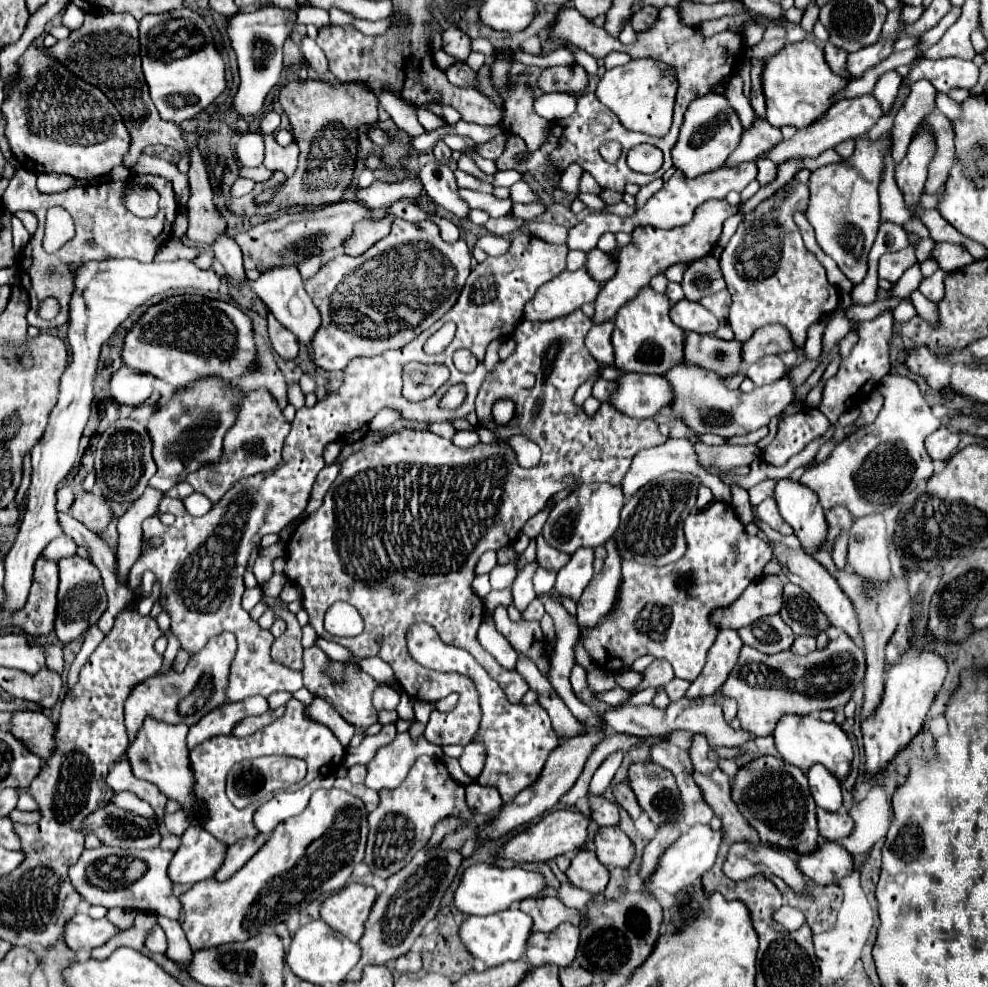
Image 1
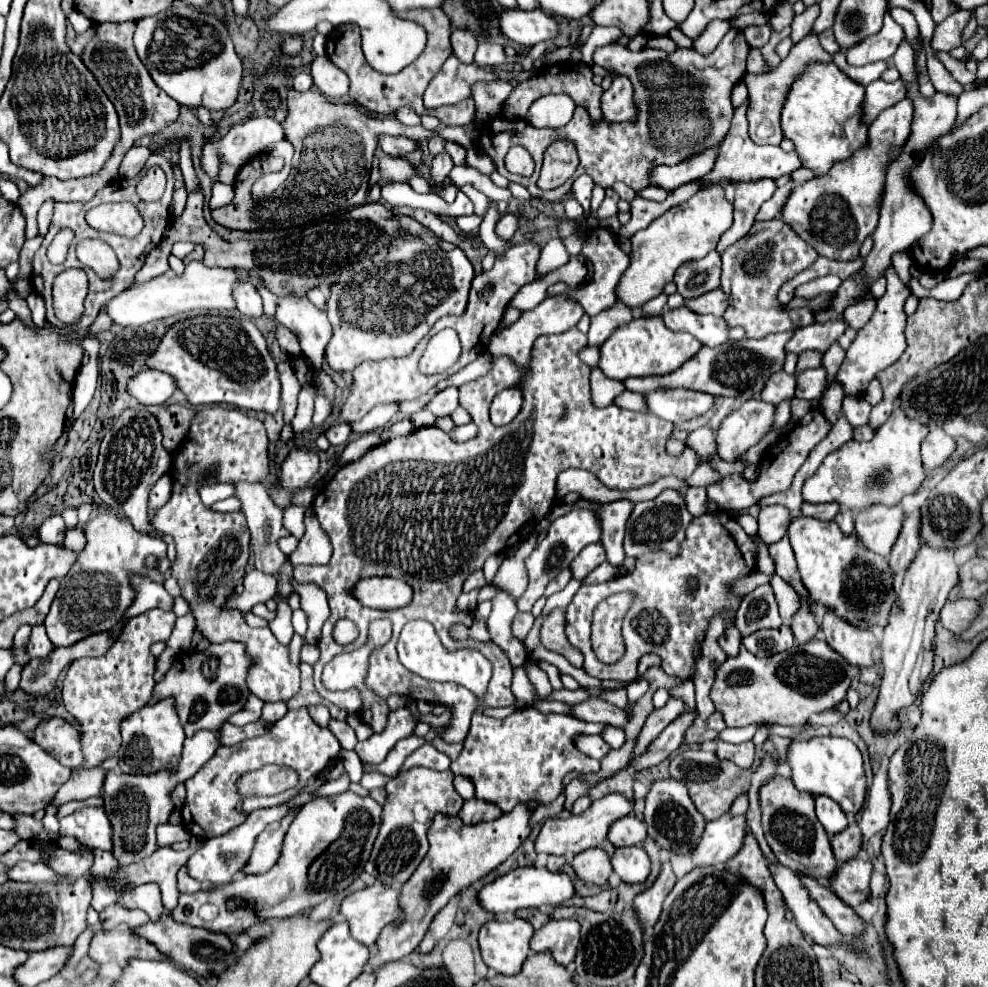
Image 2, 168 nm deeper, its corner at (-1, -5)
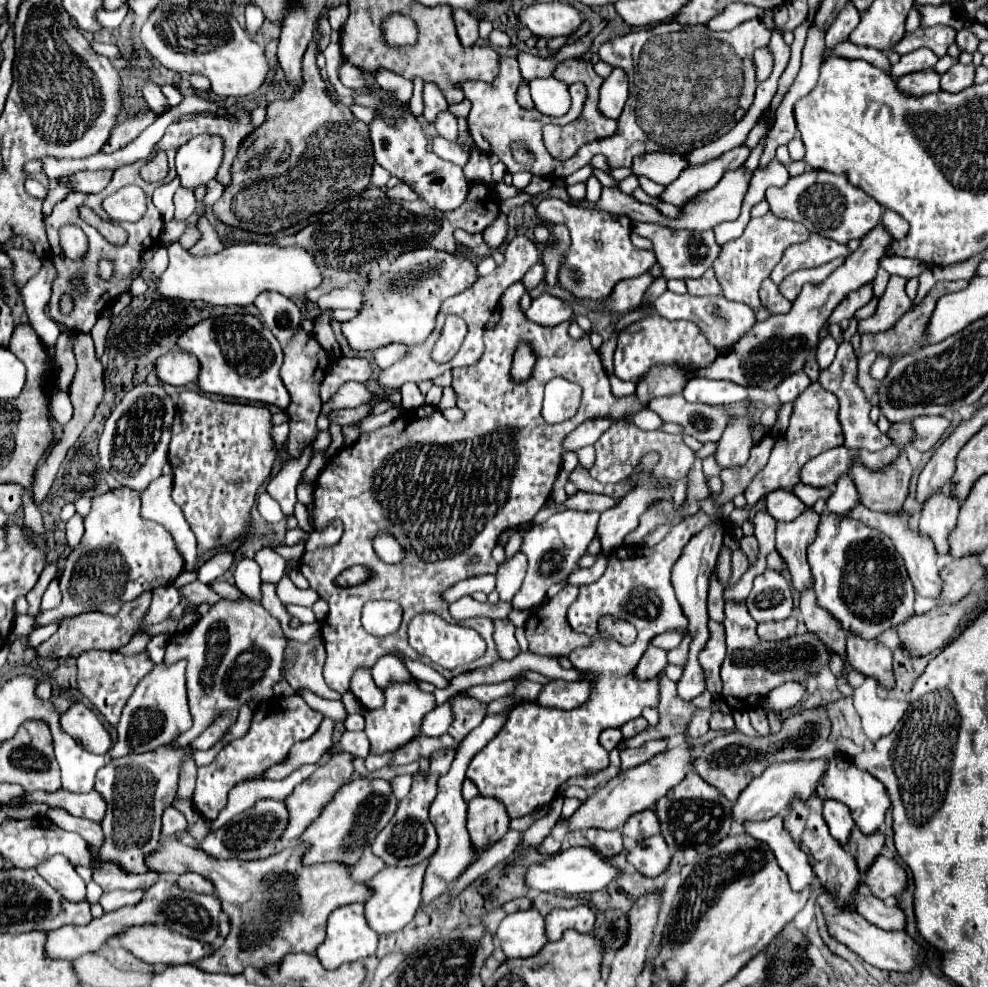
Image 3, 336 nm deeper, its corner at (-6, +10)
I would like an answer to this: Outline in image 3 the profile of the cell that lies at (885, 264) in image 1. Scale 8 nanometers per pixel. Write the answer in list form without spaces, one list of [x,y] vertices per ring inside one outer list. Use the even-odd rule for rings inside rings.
[[[812,233],[804,243],[798,243],[786,249],[782,261],[776,265],[770,279],[778,285],[786,275],[802,267],[818,267],[822,263],[828,263],[834,257],[846,257],[846,255],[848,255],[848,247],[832,239],[826,239],[818,233]]]

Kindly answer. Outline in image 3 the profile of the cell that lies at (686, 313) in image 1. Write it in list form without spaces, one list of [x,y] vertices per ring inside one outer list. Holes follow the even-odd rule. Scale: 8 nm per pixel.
[[[666,291],[654,301],[654,309],[666,319],[686,319],[696,323],[706,335],[706,341],[710,341],[710,345],[714,345],[718,351],[726,351],[730,345],[734,345],[734,341],[738,341],[738,337],[742,337],[742,333],[748,333],[748,329],[756,323],[756,311],[750,309],[750,305],[728,301],[724,295],[694,297],[688,293],[676,295],[672,291]]]

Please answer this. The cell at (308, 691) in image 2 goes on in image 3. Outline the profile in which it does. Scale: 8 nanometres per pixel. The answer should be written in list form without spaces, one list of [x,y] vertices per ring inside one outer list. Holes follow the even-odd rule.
[[[312,637],[310,641],[288,641],[286,653],[286,681],[298,691],[308,687],[324,699],[340,699],[340,695],[330,689],[324,680],[323,665],[326,660],[325,644],[322,637]]]

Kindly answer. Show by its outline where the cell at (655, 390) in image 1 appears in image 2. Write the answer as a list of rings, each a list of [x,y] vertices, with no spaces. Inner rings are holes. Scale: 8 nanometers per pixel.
[[[657,388],[657,392],[649,392],[645,394],[645,402],[647,402],[647,410],[649,414],[655,414],[663,420],[669,420],[673,424],[679,424],[679,422],[685,422],[689,418],[695,418],[695,416],[705,416],[705,414],[711,414],[715,410],[715,400],[713,396],[709,394],[703,394],[703,392],[693,392],[693,390],[683,390],[683,388]]]

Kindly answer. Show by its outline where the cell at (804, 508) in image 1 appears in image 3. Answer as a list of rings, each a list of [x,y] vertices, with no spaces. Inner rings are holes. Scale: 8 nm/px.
[[[822,515],[814,543],[808,547],[808,563],[812,567],[812,577],[816,581],[816,603],[826,609],[846,633],[858,635],[862,639],[876,639],[890,627],[896,627],[914,615],[914,589],[906,573],[904,561],[894,549],[890,537],[882,531],[868,529],[860,521],[848,517]]]

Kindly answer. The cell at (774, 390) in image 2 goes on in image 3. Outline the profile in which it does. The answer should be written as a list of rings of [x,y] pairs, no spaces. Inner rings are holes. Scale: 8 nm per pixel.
[[[800,371],[800,373],[794,373],[794,375],[786,377],[786,379],[776,387],[776,393],[778,393],[778,397],[780,397],[782,403],[790,403],[790,401],[794,401],[798,395],[802,395],[804,389],[806,389],[810,383],[812,383],[812,381],[806,377],[806,373]]]

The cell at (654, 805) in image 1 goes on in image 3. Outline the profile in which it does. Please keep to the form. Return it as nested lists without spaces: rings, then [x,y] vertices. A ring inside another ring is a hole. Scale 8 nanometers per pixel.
[[[696,771],[688,773],[684,781],[680,781],[662,801],[656,803],[656,815],[662,823],[662,837],[674,849],[696,849],[704,853],[722,841],[734,823],[732,819],[732,803],[718,793],[710,783],[706,783]]]

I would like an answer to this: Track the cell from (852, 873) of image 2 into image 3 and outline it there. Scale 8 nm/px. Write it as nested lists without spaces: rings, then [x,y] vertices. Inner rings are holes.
[[[880,855],[864,875],[862,885],[868,885],[878,899],[896,897],[908,887],[908,873],[898,861]]]

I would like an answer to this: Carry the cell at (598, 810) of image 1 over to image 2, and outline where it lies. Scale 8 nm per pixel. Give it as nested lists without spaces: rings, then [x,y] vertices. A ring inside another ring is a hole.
[[[625,816],[621,820],[615,820],[609,826],[607,840],[619,848],[619,846],[639,846],[647,838],[647,828],[641,820]]]

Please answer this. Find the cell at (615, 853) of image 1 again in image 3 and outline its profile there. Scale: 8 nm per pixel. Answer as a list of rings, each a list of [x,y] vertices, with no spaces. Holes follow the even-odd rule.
[[[660,835],[650,837],[650,839],[638,843],[628,853],[628,863],[638,873],[642,873],[644,877],[658,877],[658,875],[662,875],[668,869],[670,861],[672,861],[672,851],[668,849],[666,841]]]

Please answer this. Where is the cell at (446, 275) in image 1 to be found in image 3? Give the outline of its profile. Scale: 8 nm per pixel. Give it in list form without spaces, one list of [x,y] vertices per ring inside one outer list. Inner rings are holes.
[[[416,249],[404,253],[386,273],[370,283],[368,291],[364,291],[366,307],[358,313],[358,317],[342,323],[342,333],[354,351],[374,351],[390,343],[424,343],[436,327],[436,315],[442,301],[462,293],[474,281],[476,267],[456,253],[450,255],[436,249]],[[404,287],[410,287],[410,297],[404,293]]]

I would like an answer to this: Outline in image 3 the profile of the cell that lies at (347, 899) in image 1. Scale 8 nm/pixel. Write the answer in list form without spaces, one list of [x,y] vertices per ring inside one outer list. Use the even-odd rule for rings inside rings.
[[[428,861],[412,867],[386,867],[372,881],[368,881],[370,887],[374,889],[374,895],[364,903],[364,909],[366,909],[366,921],[376,933],[400,931],[414,919],[414,913],[418,911],[422,901],[422,879],[426,867]]]

